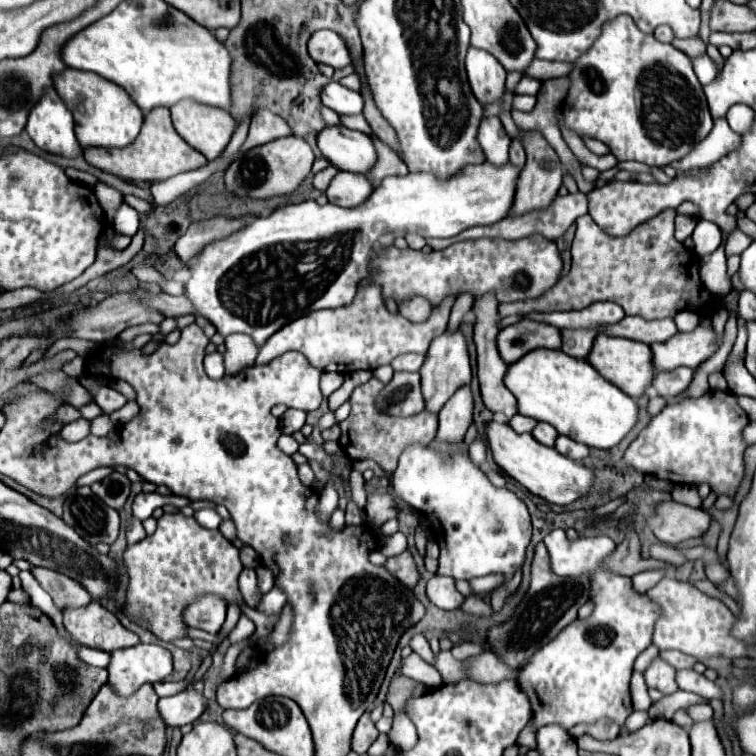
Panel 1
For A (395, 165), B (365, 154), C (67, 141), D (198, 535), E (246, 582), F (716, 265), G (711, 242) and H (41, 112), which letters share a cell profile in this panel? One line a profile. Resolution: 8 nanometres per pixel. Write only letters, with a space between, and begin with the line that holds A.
A
B
C H
D
E
F
G

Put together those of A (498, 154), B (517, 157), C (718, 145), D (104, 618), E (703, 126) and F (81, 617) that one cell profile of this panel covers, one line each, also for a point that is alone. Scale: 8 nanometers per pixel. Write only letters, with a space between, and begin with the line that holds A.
A
B
C
D F
E

